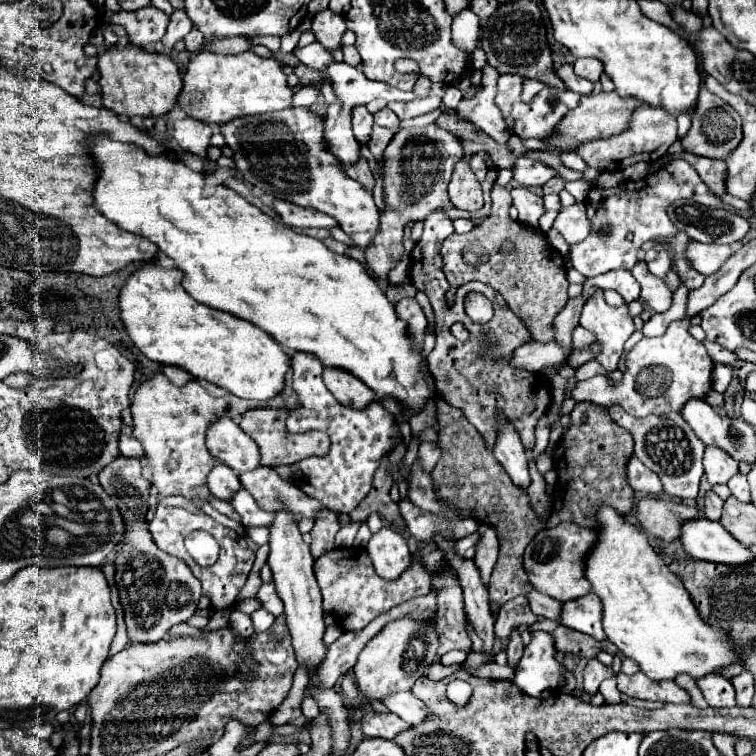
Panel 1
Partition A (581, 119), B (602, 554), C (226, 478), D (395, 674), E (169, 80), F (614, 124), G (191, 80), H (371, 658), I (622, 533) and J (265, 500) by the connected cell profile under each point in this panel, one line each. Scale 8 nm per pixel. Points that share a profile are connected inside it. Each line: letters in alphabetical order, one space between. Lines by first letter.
A F
B I
C
D H
E
G
J

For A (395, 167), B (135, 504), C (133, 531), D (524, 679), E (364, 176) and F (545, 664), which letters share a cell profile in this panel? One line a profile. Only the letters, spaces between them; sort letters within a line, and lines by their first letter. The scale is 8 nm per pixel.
A
B C
D F
E

